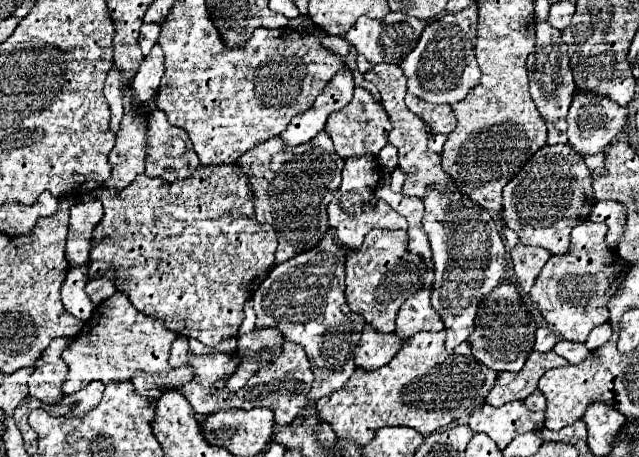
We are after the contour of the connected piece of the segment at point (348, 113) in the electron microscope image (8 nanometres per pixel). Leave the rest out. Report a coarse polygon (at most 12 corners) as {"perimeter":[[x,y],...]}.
{"perimeter":[[356,88],[324,130],[340,158],[378,156],[392,122]]}

